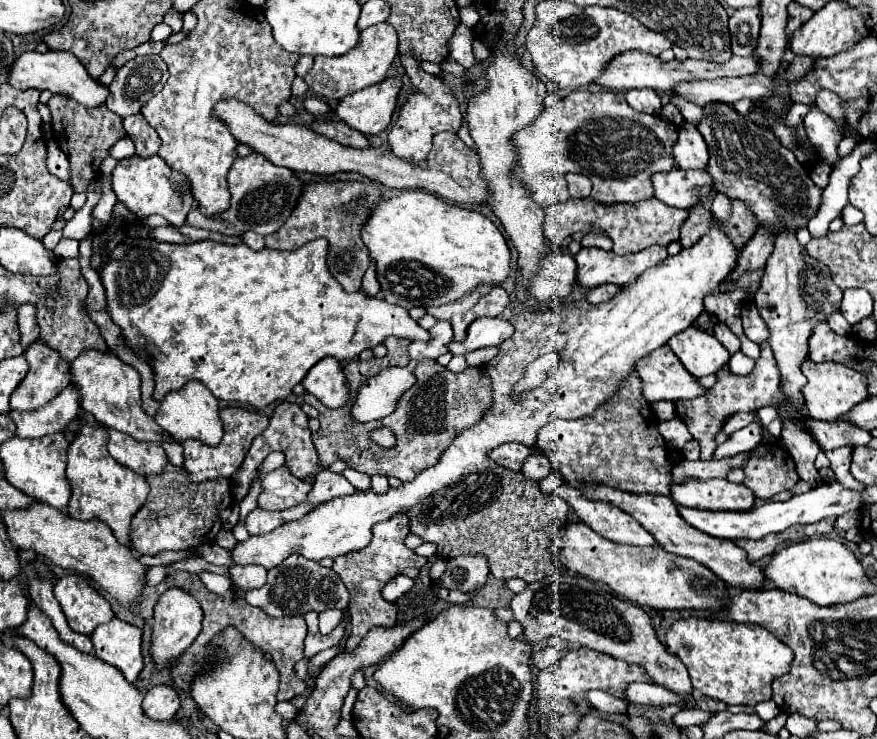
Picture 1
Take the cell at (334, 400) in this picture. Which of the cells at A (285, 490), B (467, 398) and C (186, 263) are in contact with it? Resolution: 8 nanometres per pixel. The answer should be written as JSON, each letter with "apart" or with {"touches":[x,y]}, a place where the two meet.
{"A":"apart","B":{"touches":[323,403]},"C":{"touches":[319,360]}}

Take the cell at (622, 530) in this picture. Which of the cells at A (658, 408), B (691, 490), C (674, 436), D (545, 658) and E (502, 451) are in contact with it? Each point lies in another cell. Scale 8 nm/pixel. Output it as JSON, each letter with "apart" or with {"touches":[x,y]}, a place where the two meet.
{"A":"apart","B":"apart","C":"apart","D":"apart","E":"apart"}

